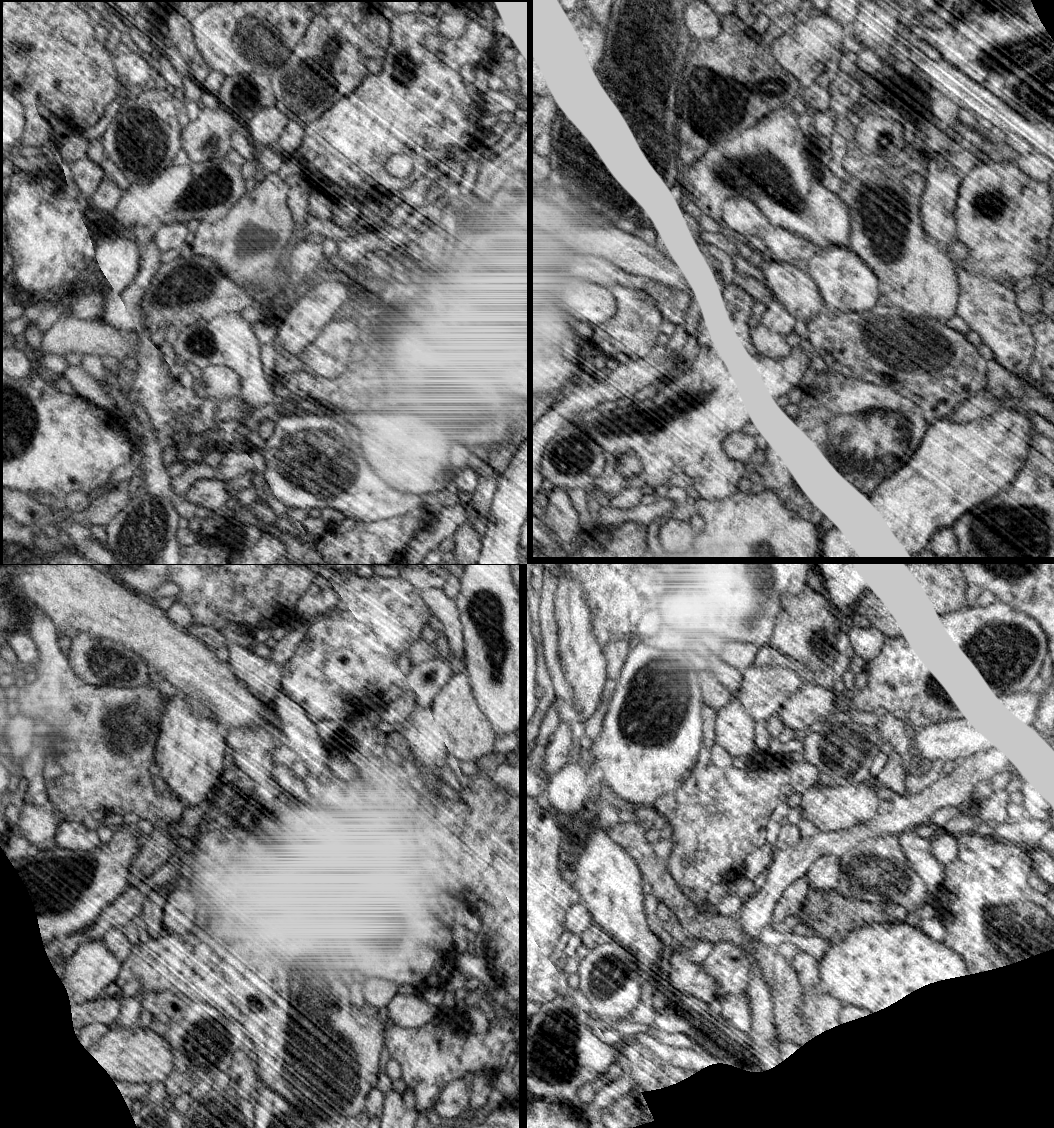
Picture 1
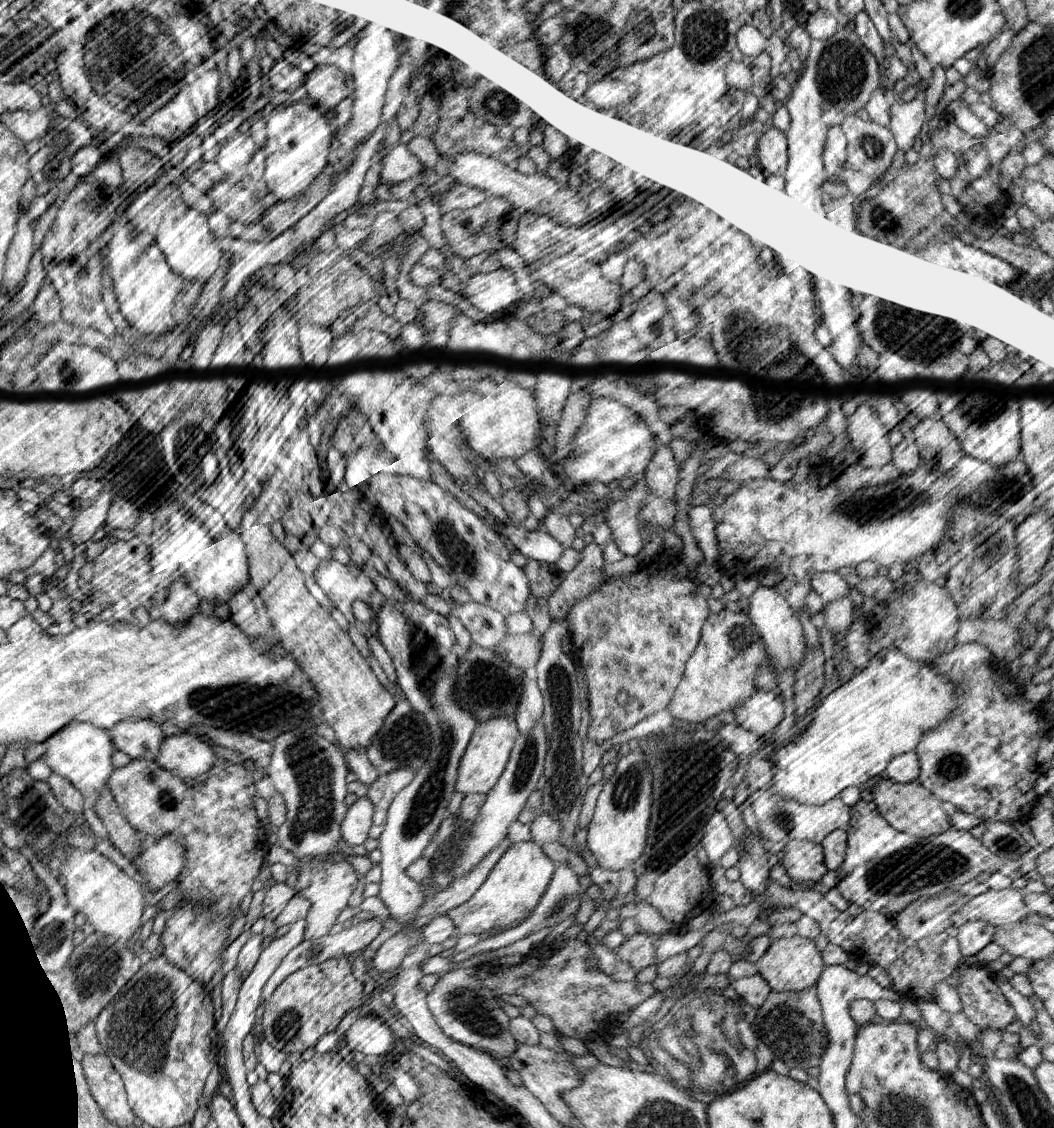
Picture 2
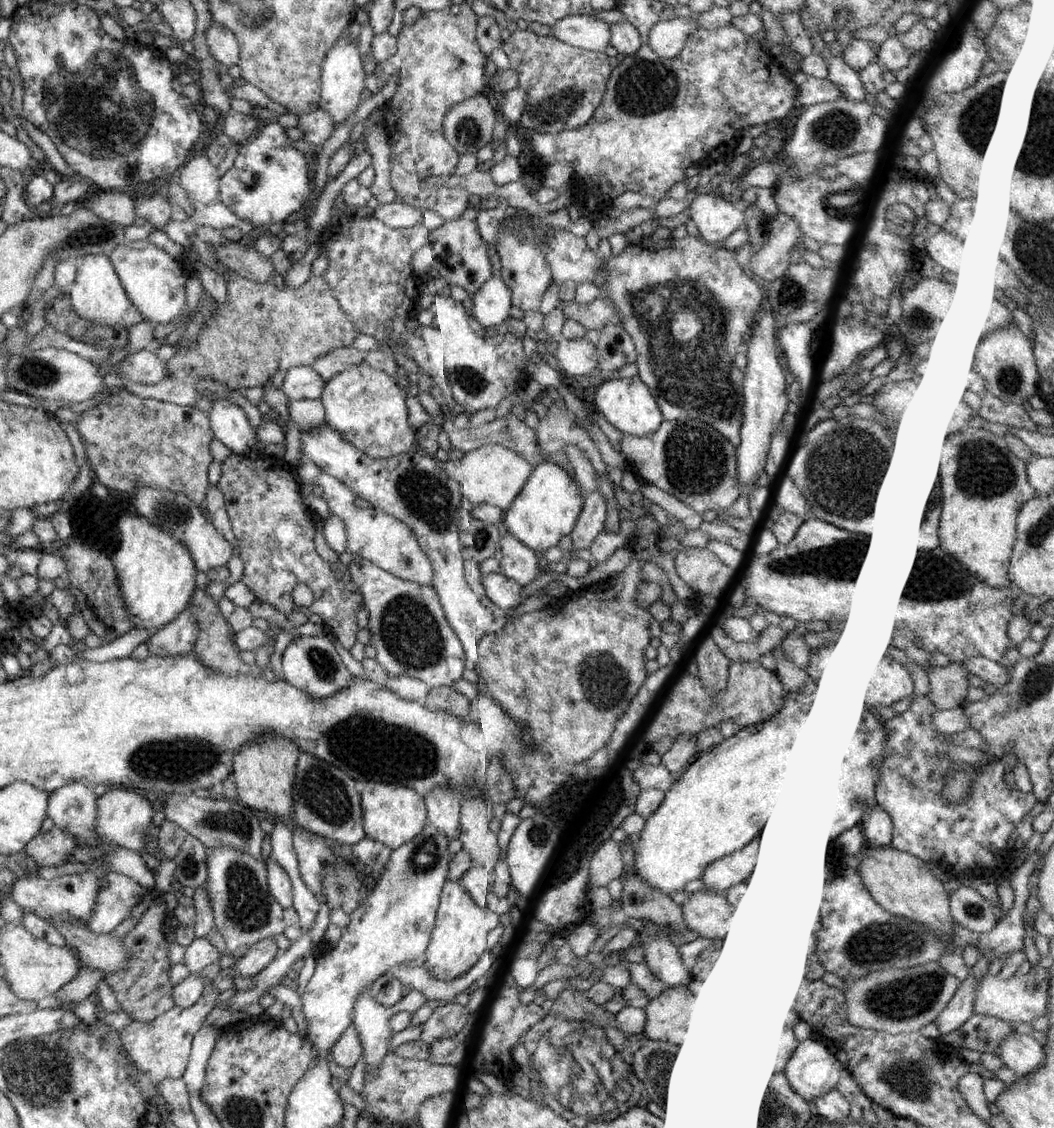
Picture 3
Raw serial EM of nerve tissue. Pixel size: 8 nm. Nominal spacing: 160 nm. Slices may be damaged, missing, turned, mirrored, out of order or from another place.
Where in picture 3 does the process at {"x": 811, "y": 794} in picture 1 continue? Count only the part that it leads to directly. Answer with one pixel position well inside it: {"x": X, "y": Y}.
{"x": 677, "y": 1017}

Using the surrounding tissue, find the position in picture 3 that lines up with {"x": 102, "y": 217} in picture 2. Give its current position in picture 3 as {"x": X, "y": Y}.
{"x": 59, "y": 242}

